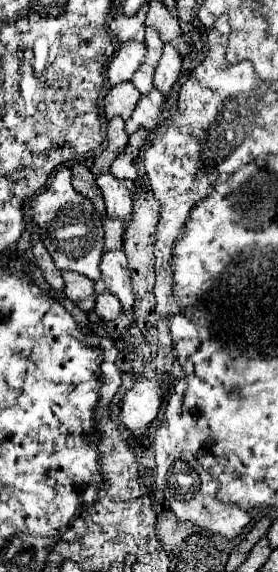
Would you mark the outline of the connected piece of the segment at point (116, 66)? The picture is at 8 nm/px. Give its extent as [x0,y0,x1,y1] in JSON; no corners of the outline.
[108,42,146,86]

